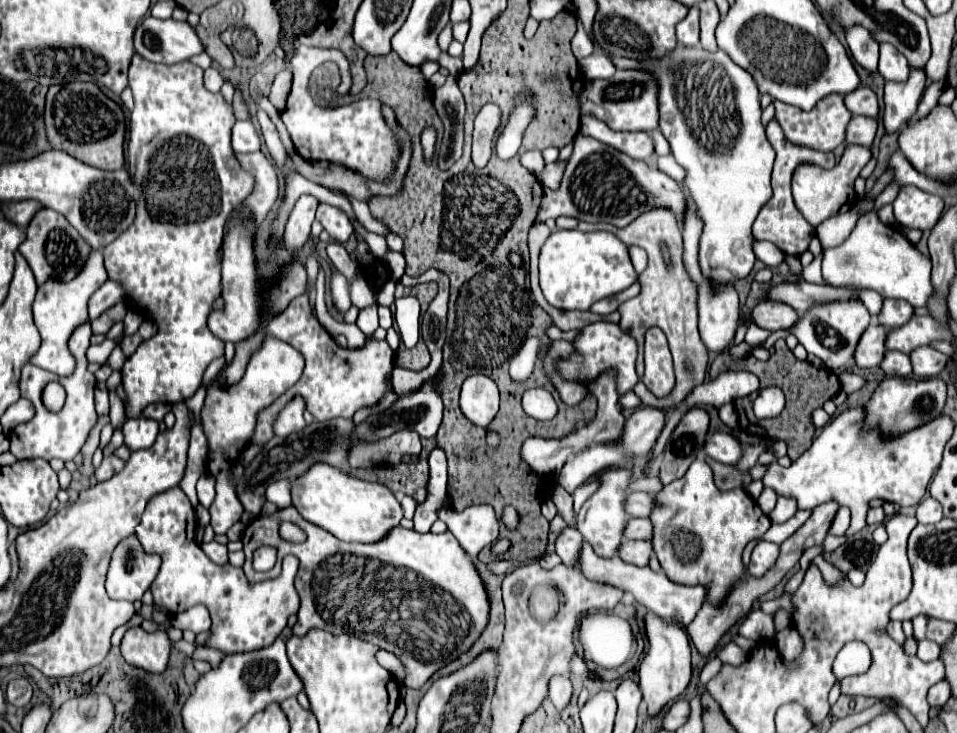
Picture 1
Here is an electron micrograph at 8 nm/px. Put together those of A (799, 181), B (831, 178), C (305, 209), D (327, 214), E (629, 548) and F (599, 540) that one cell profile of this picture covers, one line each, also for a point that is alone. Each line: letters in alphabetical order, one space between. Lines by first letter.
A B
C
D
E
F

